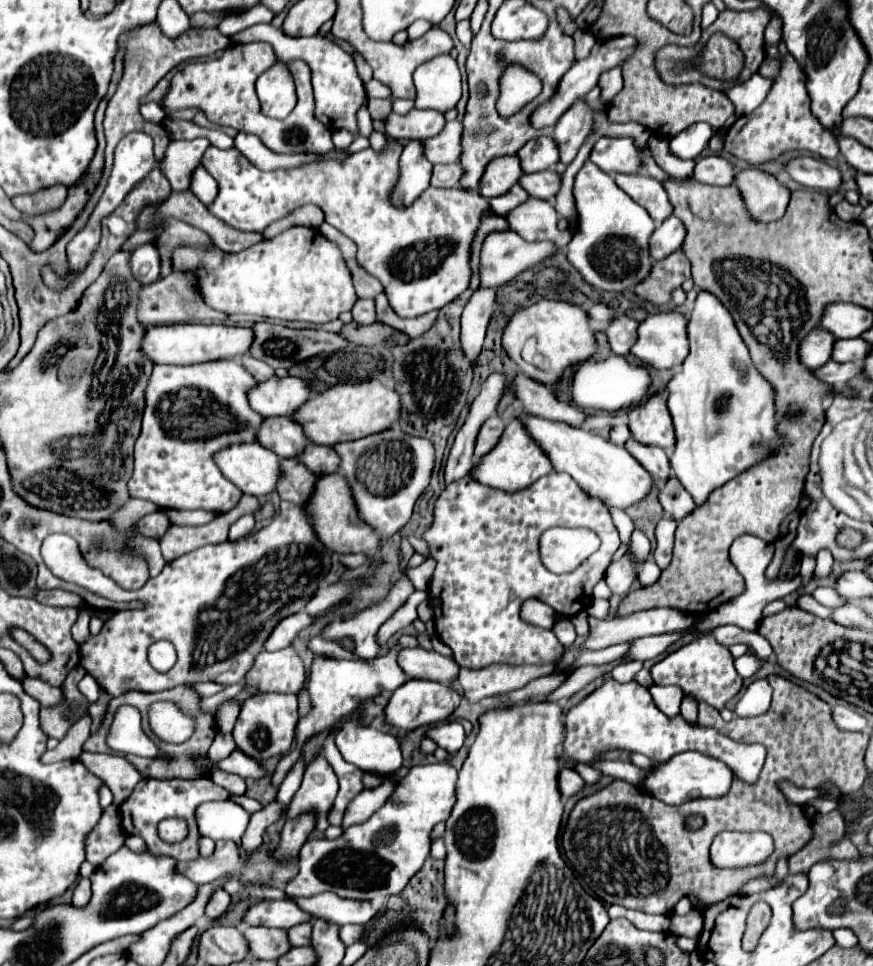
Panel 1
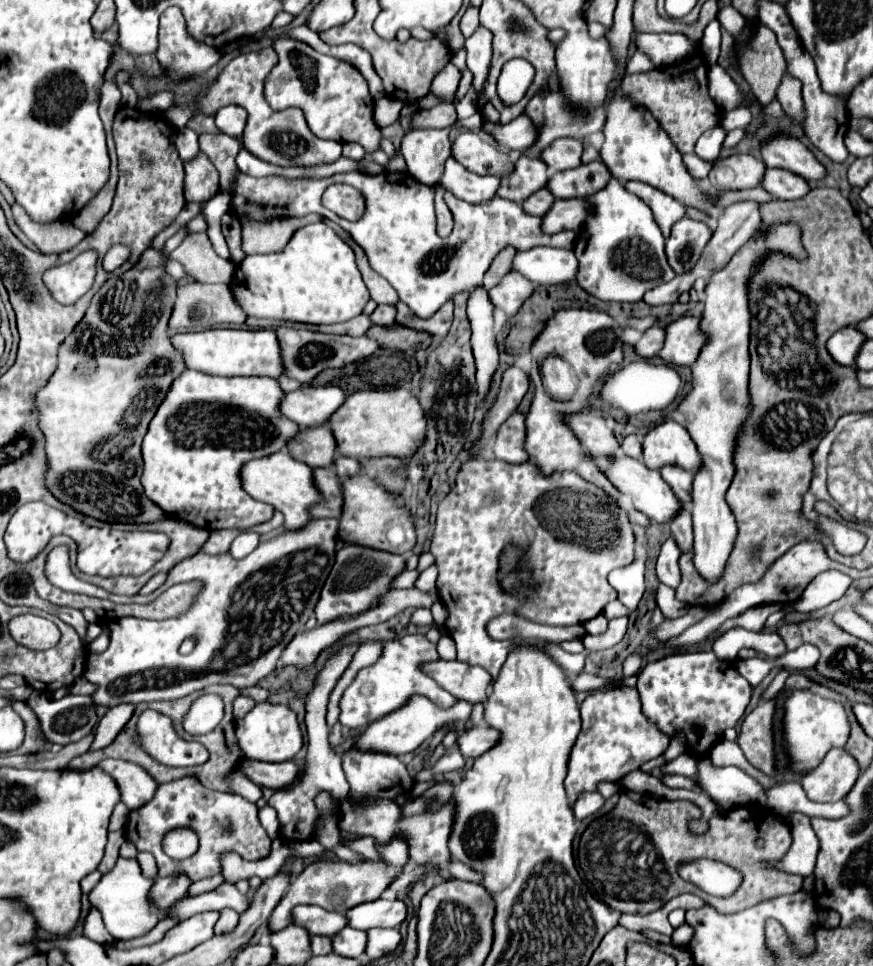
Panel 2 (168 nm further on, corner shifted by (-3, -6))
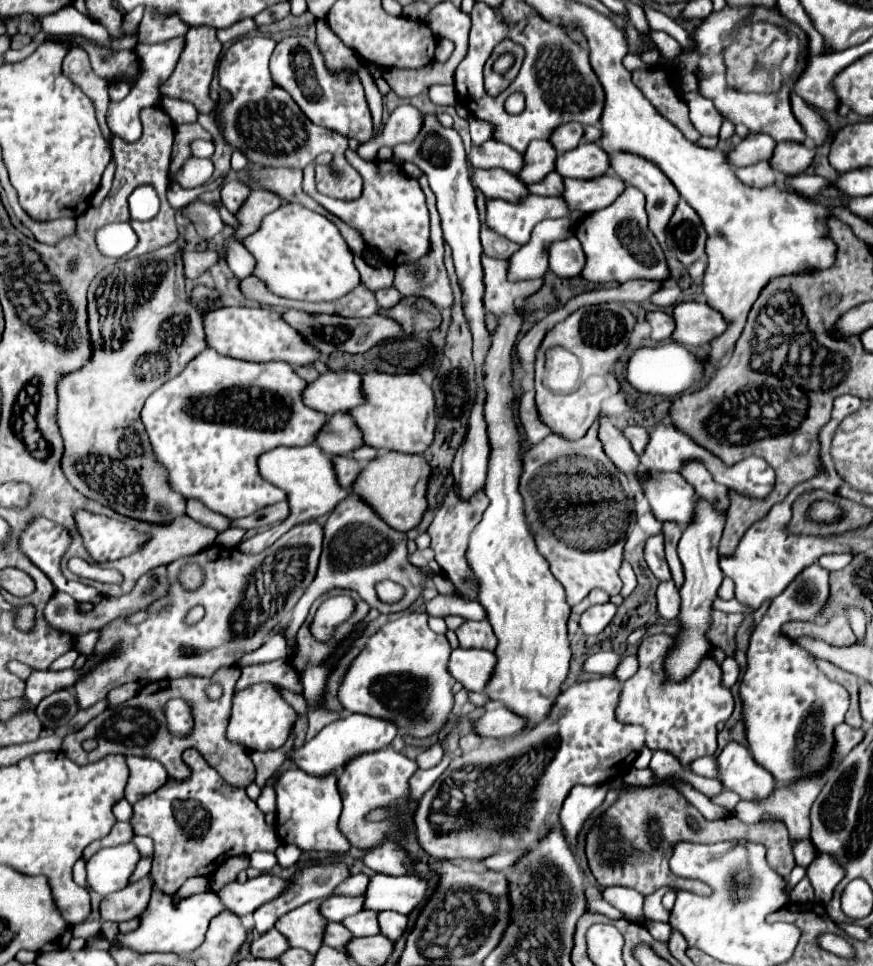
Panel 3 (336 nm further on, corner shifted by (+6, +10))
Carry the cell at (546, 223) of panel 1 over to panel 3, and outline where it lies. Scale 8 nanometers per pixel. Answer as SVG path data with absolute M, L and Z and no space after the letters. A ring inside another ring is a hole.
M603 174L599 178L591 180L573 180L573 178L563 178L563 194L561 198L565 200L567 208L571 212L595 212L611 204L625 188L625 182L617 178L615 174Z

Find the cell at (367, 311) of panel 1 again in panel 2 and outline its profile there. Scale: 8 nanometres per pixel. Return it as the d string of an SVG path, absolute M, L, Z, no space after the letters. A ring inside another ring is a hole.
M380 304L370 318L372 318L372 322L378 324L378 326L392 326L394 320L396 320L396 308L394 308L394 306Z

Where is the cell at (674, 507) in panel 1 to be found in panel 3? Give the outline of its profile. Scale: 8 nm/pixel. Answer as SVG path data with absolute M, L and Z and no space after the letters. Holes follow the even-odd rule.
M663 522L663 534L665 534L665 556L673 574L675 584L683 584L683 568L681 560L677 556L677 542L681 538L681 526L677 522Z

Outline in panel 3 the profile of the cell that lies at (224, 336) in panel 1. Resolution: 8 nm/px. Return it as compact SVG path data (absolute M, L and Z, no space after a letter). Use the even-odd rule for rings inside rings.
M217 308L203 316L203 328L207 348L237 360L247 362L283 360L291 366L305 366L319 358L319 352L303 344L303 340L299 340L299 334L291 330L291 326L287 326L281 314L269 308Z

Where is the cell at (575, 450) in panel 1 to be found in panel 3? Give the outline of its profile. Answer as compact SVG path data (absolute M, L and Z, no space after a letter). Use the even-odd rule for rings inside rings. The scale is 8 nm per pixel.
M637 470L633 476L641 484L657 520L675 520L679 524L691 522L697 496L695 490L677 472Z

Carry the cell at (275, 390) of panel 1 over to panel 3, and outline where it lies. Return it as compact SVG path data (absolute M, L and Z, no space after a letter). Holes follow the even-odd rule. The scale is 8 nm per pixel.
M347 370L325 372L319 374L317 380L309 382L301 390L301 400L305 406L319 410L327 416L337 410L347 412L349 408L355 408L355 404L361 402L359 384L361 384L361 376L357 372L347 372Z

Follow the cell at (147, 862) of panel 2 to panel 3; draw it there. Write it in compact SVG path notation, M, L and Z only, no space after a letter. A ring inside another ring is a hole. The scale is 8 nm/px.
M143 856L143 858L139 860L139 864L137 864L137 868L135 868L133 876L131 876L131 882L135 882L135 880L139 880L139 878L147 876L147 874L149 874L149 870L151 870L151 858L149 858L149 856Z

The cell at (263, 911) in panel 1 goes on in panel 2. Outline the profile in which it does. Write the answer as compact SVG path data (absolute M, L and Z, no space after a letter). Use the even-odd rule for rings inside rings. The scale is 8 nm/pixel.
M298 906L294 908L294 924L304 926L312 936L334 936L348 926L348 920L344 920L344 914L328 912L320 906Z

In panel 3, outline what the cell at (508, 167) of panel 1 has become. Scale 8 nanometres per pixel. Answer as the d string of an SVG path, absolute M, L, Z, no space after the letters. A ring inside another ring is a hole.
M533 140L523 154L523 168L515 174L521 182L533 184L543 180L547 172L555 166L555 148L551 148L549 140Z

